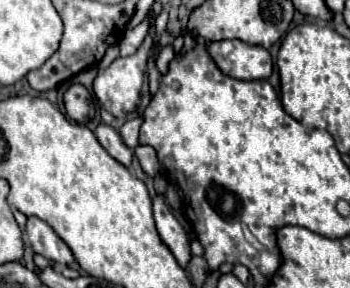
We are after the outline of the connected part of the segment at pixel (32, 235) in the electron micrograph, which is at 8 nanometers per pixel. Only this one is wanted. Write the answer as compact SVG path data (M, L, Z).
M29 217L25 235L27 235L33 251L43 255L45 259L49 259L57 265L75 263L75 257L73 257L71 249L67 247L67 243L45 221L41 221L37 217Z

